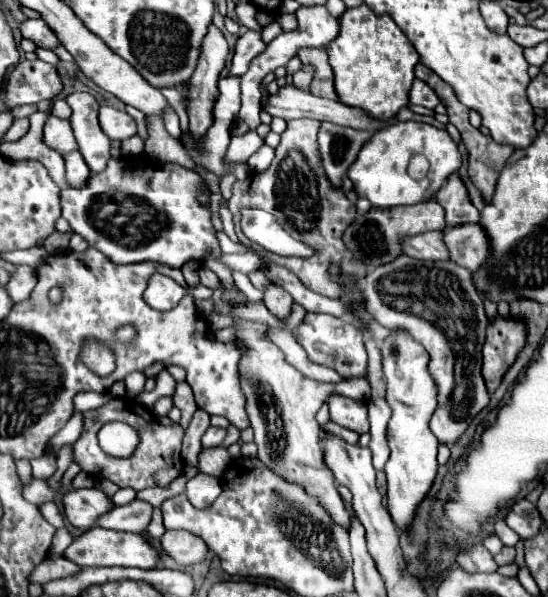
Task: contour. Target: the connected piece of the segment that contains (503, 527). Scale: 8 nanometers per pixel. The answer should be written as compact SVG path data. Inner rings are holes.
M496 519L496 521L494 521L494 531L496 531L496 535L500 537L500 541L502 541L504 545L514 547L514 545L520 541L518 533L514 533L514 531L504 523L504 519Z

